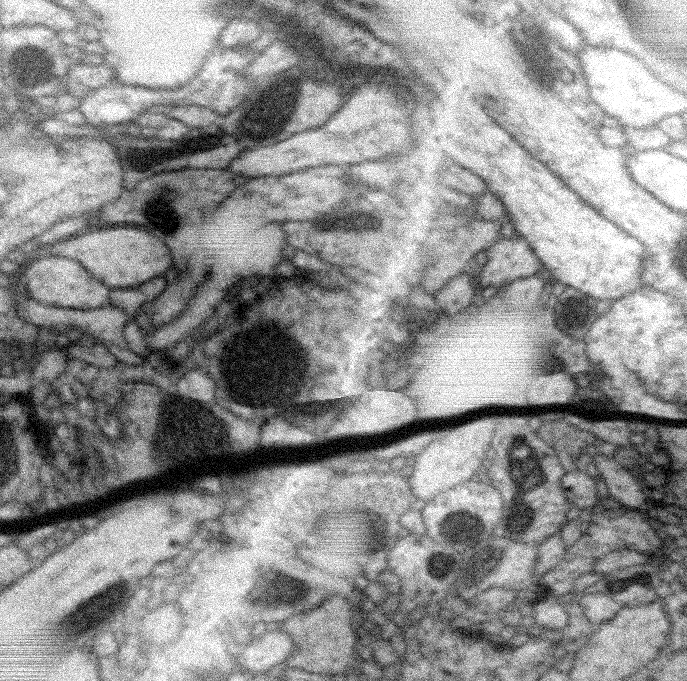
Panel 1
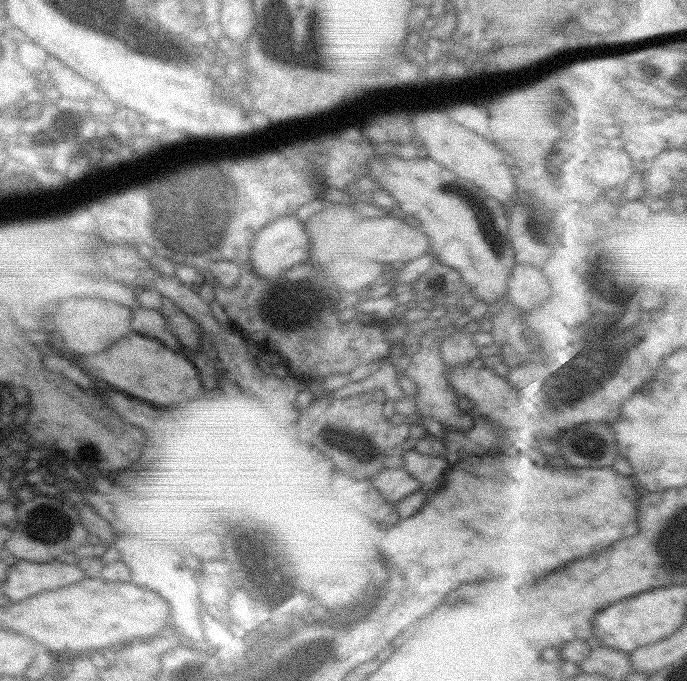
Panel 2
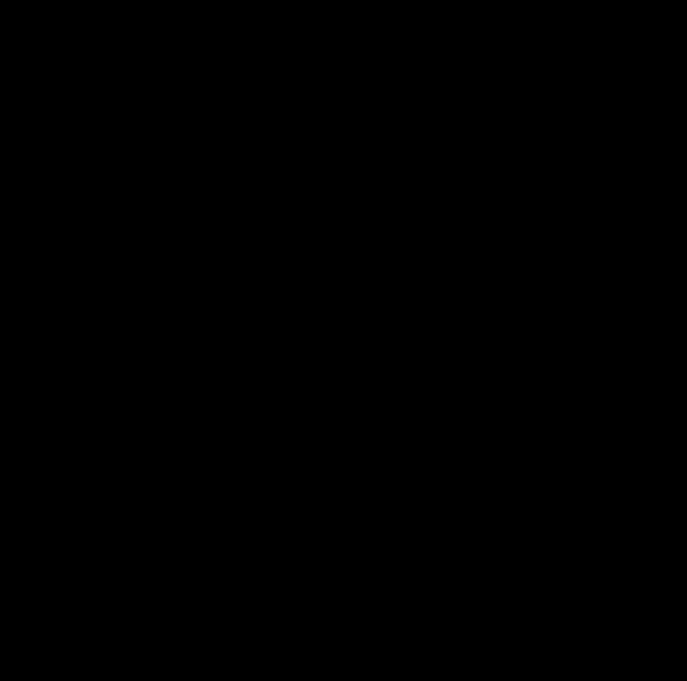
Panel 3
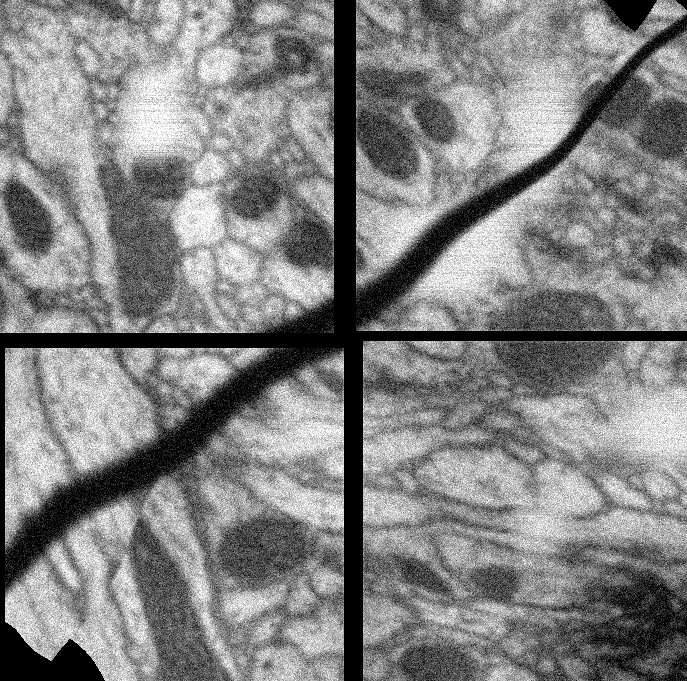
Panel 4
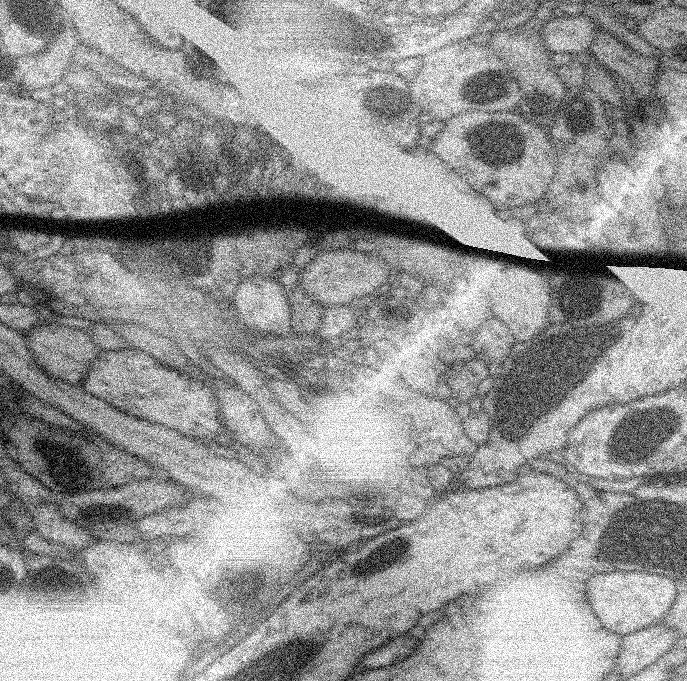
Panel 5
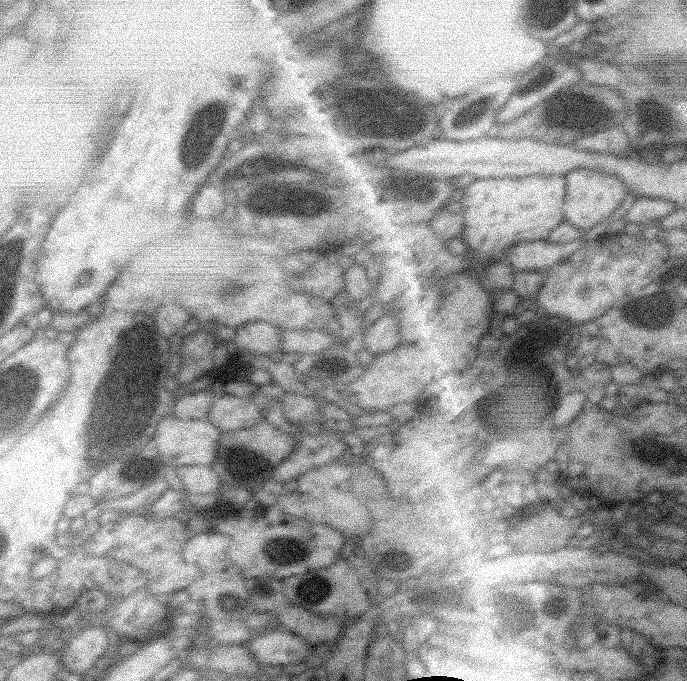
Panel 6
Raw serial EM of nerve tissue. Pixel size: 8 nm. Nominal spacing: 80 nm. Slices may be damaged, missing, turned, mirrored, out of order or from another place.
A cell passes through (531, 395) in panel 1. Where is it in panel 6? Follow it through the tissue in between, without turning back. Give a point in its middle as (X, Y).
(190, 441)

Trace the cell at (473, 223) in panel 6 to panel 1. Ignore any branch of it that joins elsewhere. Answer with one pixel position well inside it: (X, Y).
(115, 254)

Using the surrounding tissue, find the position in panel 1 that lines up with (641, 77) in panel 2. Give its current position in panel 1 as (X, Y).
(606, 582)

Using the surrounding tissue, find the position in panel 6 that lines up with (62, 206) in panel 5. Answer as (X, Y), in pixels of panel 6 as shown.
(615, 410)

